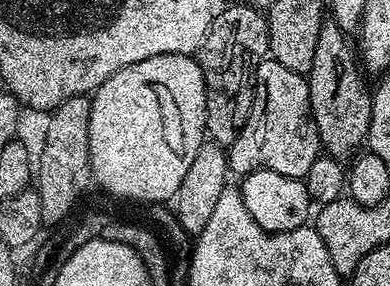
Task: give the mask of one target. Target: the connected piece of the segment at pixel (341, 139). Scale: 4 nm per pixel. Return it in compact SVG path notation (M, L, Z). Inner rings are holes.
M327 20L320 25L313 64L306 74L311 118L319 133L322 149L332 158L351 160L364 149L371 123L372 91L363 83L356 51L347 43L348 35L339 25Z

